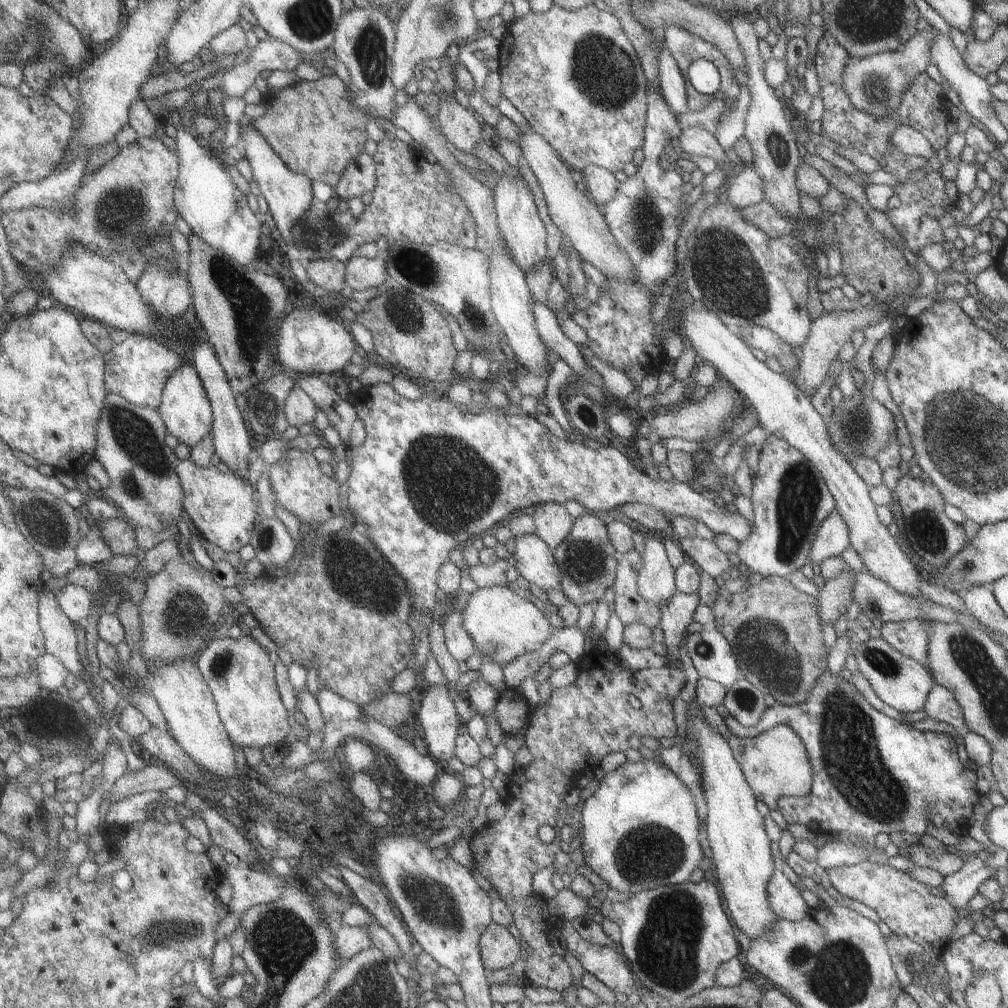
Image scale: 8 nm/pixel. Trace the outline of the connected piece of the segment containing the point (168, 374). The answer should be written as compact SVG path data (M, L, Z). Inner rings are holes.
M130 334L122 343L117 344L107 356L107 388L111 393L117 393L136 405L149 405L160 409L163 404L163 393L171 377L184 367L184 360L160 344L155 337Z

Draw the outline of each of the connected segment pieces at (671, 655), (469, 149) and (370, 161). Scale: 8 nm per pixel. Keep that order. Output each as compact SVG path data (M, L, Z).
M676 590L668 603L661 606L660 626L664 631L664 644L667 646L667 657L674 667L681 667L678 659L680 638L686 627L693 622L693 615L700 605L696 593L682 593Z
M442 93L443 102L436 120L449 142L466 153L474 153L481 142L482 121L473 109L466 109L456 96Z
M364 152L352 160L347 171L344 172L343 179L337 187L338 196L346 201L352 198L361 199L366 192L374 194L378 182L375 156Z

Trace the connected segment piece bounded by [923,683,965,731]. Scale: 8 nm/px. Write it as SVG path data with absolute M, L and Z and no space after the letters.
M936 683L926 700L923 710L926 711L928 717L950 724L957 730L964 731L963 713L960 704L953 696L952 690Z

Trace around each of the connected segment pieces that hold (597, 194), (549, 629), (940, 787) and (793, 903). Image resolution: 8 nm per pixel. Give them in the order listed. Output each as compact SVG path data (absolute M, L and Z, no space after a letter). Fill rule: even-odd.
M587 165L581 172L588 187L586 194L596 205L604 205L616 195L619 182L614 173L595 165Z
M479 587L469 596L463 611L463 628L475 642L475 653L483 663L494 662L503 668L521 655L535 651L553 634L554 628L546 616L529 600L521 598L510 588Z
M826 668L823 671L823 674L816 680L814 687L810 690L810 695L804 702L796 705L784 705L783 703L776 701L770 708L767 708L761 715L761 718L757 721L757 724L752 727L744 727L730 715L723 718L723 722L728 728L728 731L733 736L739 738L756 737L763 731L777 726L778 724L790 726L790 728L800 736L802 743L805 745L808 762L810 762L812 768L813 780L811 789L808 795L802 797L780 796L777 801L776 809L782 813L782 816L786 819L788 824L801 824L815 834L830 836L844 832L846 835L851 835L854 838L857 837L859 840L874 845L876 836L880 833L890 835L892 832L903 831L910 833L911 835L914 834L918 837L922 837L929 824L932 824L935 828L948 829L952 832L961 832L966 830L967 823L973 816L973 807L978 804L982 796L977 788L977 774L974 771L970 771L966 767L966 764L963 764L962 749L949 734L921 732L912 727L910 723L904 723L903 721L898 721L881 714L868 703L868 700L866 700L866 698L854 687L852 682L844 680L840 674L832 673L828 668Z
M778 863L768 880L766 893L768 907L780 919L800 921L810 910L802 899L800 888L786 878Z

